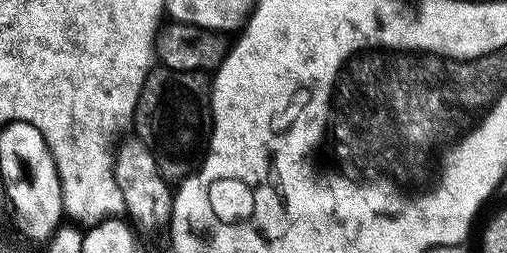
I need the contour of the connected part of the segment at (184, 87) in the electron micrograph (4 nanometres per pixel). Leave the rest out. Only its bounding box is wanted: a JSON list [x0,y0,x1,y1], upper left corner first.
[134,69,213,181]

